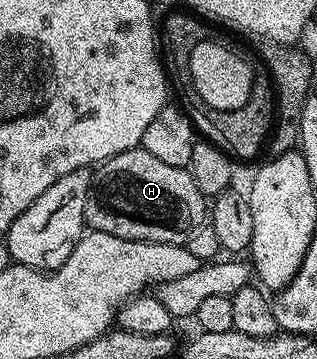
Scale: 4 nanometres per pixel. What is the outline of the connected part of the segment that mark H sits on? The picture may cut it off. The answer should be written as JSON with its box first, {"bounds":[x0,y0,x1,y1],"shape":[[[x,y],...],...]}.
{"bounds":[85,147,207,245],"shape":[[[140,147],[123,151],[96,166],[93,186],[89,189],[85,208],[85,224],[90,230],[107,235],[119,235],[119,239],[154,241],[172,245],[183,245],[191,235],[191,231],[195,231],[195,227],[199,227],[206,217],[207,199],[199,191],[188,168],[171,167],[171,163],[163,163],[160,159],[155,159],[151,151]]]}

